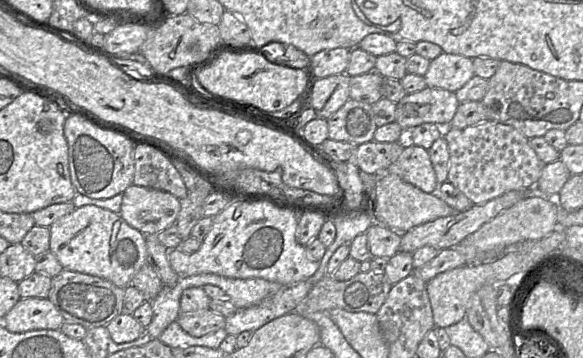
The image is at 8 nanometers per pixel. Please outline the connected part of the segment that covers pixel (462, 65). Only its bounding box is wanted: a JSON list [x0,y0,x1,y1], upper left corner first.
[423,52,474,93]

